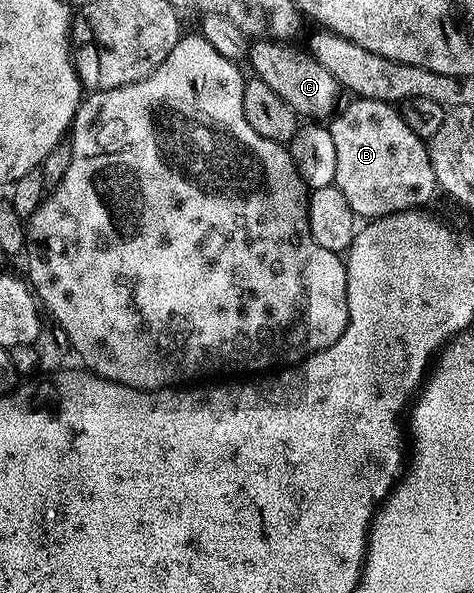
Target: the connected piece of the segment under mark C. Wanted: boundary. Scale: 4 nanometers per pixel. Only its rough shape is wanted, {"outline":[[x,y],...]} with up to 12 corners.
{"outline":[[252,42],[252,72],[315,121],[334,116],[340,83],[312,54]]}

